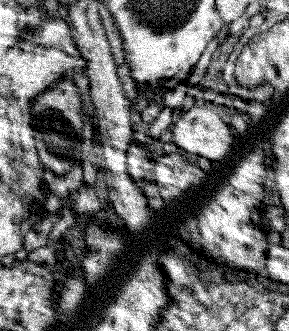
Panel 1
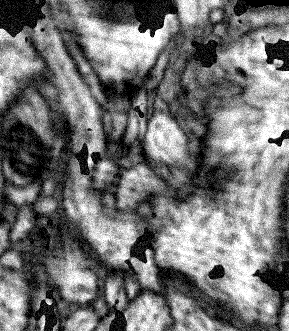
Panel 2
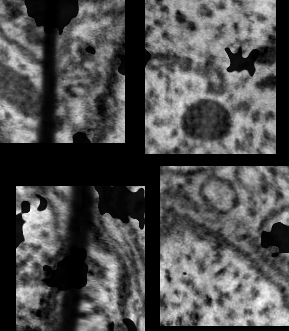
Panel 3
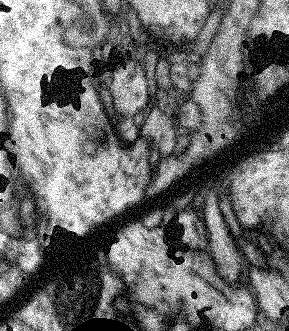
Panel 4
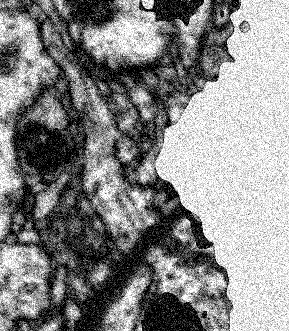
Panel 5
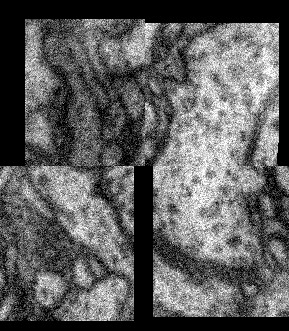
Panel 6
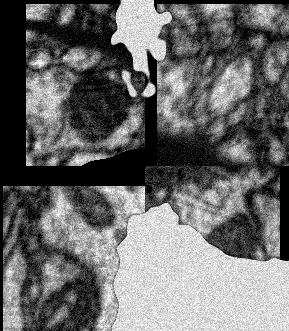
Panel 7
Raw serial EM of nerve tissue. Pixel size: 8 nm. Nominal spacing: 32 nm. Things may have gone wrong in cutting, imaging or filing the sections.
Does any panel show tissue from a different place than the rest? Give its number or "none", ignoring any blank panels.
3

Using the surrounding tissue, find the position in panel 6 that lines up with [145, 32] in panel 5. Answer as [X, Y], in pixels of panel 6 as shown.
[144, 36]

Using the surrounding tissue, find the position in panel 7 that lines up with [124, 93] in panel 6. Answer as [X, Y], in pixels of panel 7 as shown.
[284, 57]

